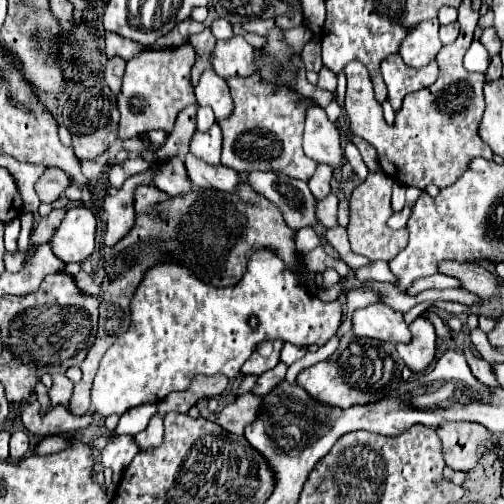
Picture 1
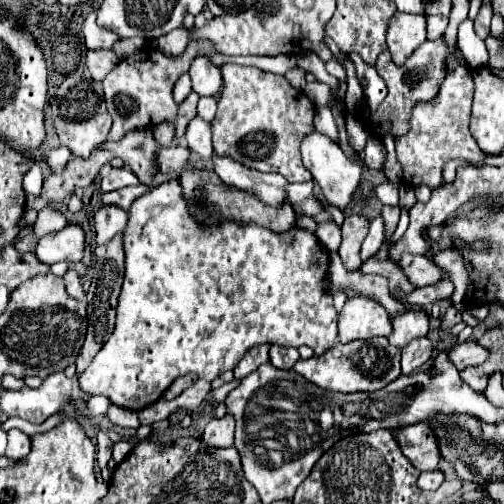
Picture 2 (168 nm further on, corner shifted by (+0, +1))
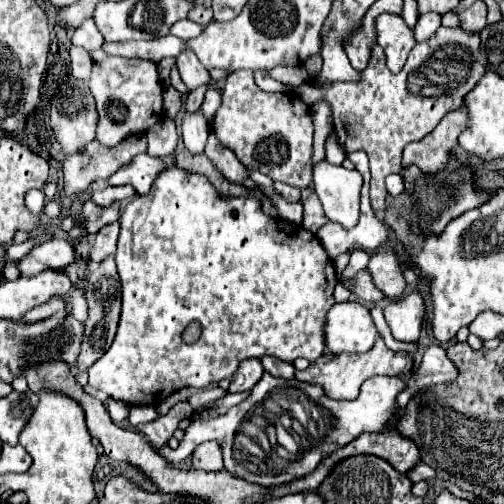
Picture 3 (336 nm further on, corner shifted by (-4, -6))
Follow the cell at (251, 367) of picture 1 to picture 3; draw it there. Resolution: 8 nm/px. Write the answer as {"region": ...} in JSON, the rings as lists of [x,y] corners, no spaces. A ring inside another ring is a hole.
{"region":[[[259,358],[243,360],[243,364],[239,364],[239,370],[235,372],[235,376],[231,378],[229,392],[247,392],[259,382],[261,376],[263,376],[263,364]]]}

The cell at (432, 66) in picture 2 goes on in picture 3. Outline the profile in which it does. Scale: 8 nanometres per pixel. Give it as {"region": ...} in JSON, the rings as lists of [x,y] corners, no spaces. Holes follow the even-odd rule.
{"region":[[[441,26],[427,44],[417,44],[411,50],[405,68],[399,74],[391,74],[385,62],[383,48],[375,45],[371,52],[371,64],[363,70],[361,82],[339,82],[327,92],[317,84],[305,82],[295,90],[297,96],[309,106],[321,98],[331,104],[337,138],[345,152],[365,150],[369,154],[373,210],[383,208],[387,196],[385,178],[403,170],[403,148],[409,142],[427,136],[447,112],[459,108],[467,92],[471,92],[471,88],[485,74],[485,68],[479,62],[479,36],[469,36],[463,28]]]}

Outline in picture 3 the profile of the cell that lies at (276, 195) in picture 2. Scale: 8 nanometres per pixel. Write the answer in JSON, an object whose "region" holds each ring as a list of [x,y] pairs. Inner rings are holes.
{"region":[[[211,132],[209,140],[207,140],[207,148],[205,148],[205,154],[207,158],[215,164],[215,168],[231,182],[235,184],[243,184],[247,178],[249,178],[249,172],[247,168],[237,160],[237,156],[219,144],[219,140],[215,138],[215,134]]]}

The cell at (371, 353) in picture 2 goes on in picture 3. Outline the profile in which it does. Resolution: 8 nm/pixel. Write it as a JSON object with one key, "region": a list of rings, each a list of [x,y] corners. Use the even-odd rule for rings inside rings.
{"region":[[[377,340],[375,346],[365,354],[337,354],[337,356],[327,356],[327,358],[331,358],[331,362],[325,362],[321,366],[319,376],[305,378],[303,376],[305,372],[297,372],[295,378],[323,386],[325,394],[337,400],[355,400],[359,396],[361,384],[371,376],[405,376],[413,370],[413,359],[410,354],[389,350],[383,340]]]}

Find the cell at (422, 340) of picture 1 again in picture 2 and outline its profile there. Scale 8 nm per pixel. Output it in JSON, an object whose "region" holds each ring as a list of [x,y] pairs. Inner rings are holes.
{"region":[[[407,309],[405,313],[399,313],[395,317],[391,317],[391,337],[389,343],[393,347],[405,347],[411,339],[417,337],[425,337],[429,331],[429,315],[423,309]]]}

